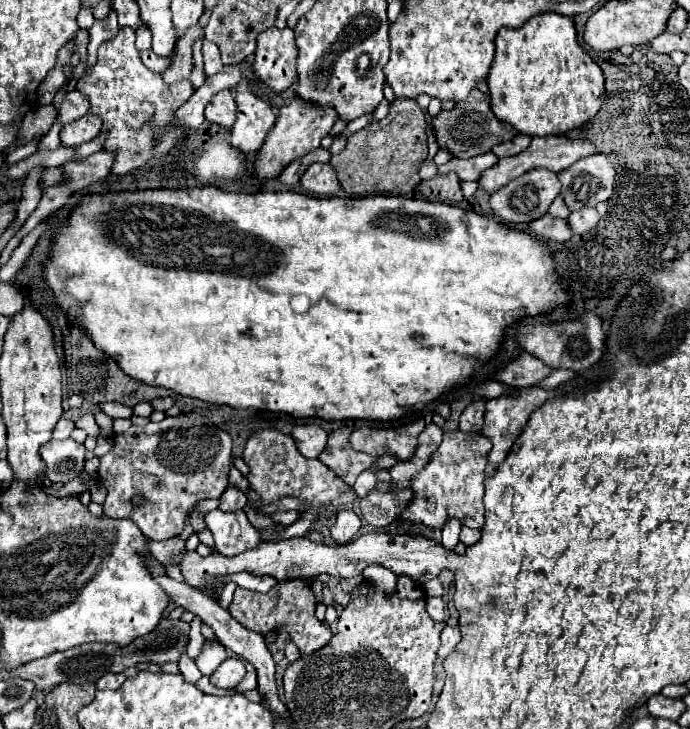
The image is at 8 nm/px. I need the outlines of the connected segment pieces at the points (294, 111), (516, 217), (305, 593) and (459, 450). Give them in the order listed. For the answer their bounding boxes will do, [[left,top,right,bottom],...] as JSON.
[[255,96,337,178],[489,168,561,226],[229,580,331,656],[399,432,491,530]]

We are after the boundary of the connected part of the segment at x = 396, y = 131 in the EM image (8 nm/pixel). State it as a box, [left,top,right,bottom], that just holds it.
[329,100,427,194]

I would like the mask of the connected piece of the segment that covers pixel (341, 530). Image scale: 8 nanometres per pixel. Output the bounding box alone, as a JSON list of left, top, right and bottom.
[331,510,361,544]

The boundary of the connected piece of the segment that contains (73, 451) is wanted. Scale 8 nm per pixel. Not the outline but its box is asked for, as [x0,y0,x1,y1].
[41,440,85,482]

